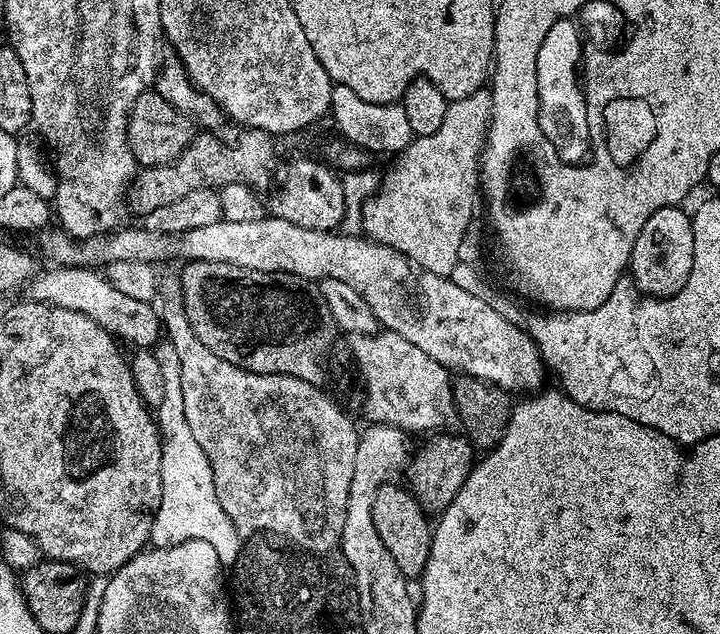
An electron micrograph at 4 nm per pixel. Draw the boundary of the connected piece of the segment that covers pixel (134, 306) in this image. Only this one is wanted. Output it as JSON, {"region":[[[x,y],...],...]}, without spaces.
{"region":[[[52,266],[47,271],[56,274],[56,298],[52,298],[51,307],[86,314],[94,323],[111,332],[113,337],[119,338],[125,345],[136,344],[132,346],[140,350],[151,349],[161,339],[162,320],[157,309],[155,312],[152,304],[126,298],[126,294],[114,290],[111,282],[101,273],[100,276],[96,273],[99,271],[88,266]]]}

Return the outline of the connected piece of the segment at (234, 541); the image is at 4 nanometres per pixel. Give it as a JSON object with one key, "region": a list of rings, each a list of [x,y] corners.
{"region":[[[157,343],[152,350],[161,363],[165,379],[165,397],[156,410],[156,425],[162,439],[160,459],[160,504],[152,523],[151,543],[155,547],[171,547],[174,543],[192,540],[206,541],[214,546],[223,567],[231,567],[240,556],[241,543],[233,521],[224,515],[216,496],[212,464],[202,450],[196,436],[188,429],[182,402],[180,363],[178,352],[171,343]]]}

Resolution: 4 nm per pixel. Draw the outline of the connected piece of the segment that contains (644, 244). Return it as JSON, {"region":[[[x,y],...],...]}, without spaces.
{"region":[[[680,206],[663,208],[642,226],[642,234],[638,234],[638,242],[634,242],[630,265],[630,280],[637,293],[648,298],[663,298],[686,286],[694,266],[694,230],[691,215],[684,210]]]}

